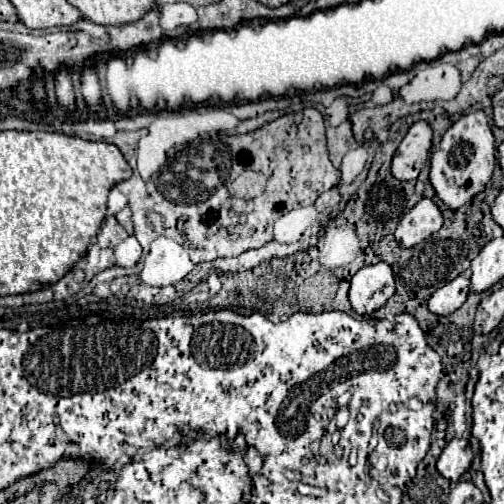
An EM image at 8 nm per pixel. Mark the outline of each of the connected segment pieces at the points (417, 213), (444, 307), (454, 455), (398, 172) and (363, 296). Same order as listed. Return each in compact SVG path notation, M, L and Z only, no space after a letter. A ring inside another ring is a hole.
M423 198L413 210L409 210L403 220L399 222L395 230L395 240L403 248L411 248L425 238L429 238L433 232L437 232L443 224L443 216L437 208L437 204L429 198Z
M457 276L453 282L441 286L431 294L431 298L427 300L429 312L437 316L449 316L457 308L461 308L467 294L469 294L469 280L465 276Z
M453 438L443 448L443 452L441 452L439 460L437 460L437 470L447 480L457 482L469 470L471 462L473 462L473 450L471 450L469 440L465 440L465 438Z
M415 122L393 156L391 174L397 180L417 180L419 172L429 162L429 150L431 128L427 122Z
M379 262L371 266L363 266L351 278L349 288L349 304L357 314L377 312L385 302L395 294L393 270L389 264Z

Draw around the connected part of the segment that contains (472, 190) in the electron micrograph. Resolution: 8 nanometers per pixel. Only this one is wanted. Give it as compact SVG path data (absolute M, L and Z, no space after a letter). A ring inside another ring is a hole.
M483 110L469 112L461 116L443 136L441 144L431 154L431 172L429 180L435 188L439 200L445 202L447 208L457 210L467 204L473 196L485 190L485 184L491 180L495 168L495 140L489 126L489 118ZM463 158L467 162L463 162Z

